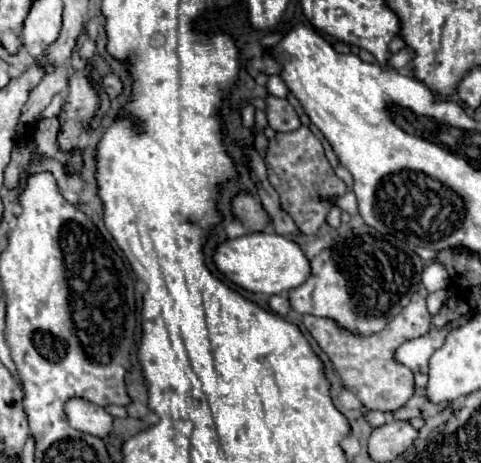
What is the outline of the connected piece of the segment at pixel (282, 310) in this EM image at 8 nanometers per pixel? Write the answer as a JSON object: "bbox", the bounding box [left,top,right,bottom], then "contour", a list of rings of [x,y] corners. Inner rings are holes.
{"bbox":[268,294,290,316],"contour":[[[280,294],[272,296],[272,298],[268,300],[268,306],[270,306],[270,310],[272,310],[272,312],[276,312],[276,314],[280,314],[280,316],[284,316],[284,314],[288,314],[288,312],[290,312],[288,298],[286,298],[286,296],[280,296]]]}

